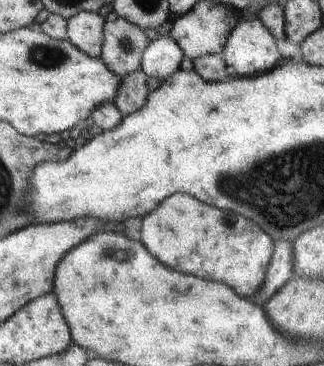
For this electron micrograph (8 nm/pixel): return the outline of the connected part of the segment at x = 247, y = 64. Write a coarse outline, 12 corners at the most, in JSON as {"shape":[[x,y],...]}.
{"shape":[[259,17],[240,20],[222,55],[240,77],[282,58]]}

